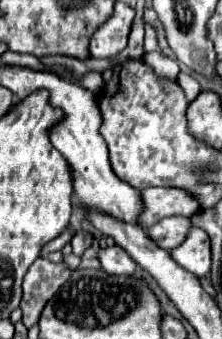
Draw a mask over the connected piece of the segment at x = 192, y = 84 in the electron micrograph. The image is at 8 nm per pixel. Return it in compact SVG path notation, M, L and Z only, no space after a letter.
M181 71L181 73L177 75L177 83L183 87L183 91L185 91L185 95L187 95L189 101L193 101L195 95L201 91L199 83L197 83L189 73L185 73L185 71Z

